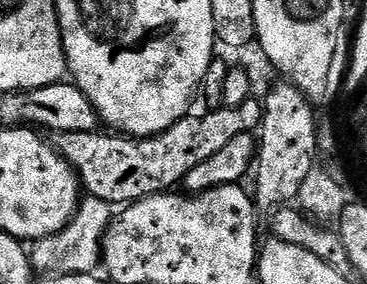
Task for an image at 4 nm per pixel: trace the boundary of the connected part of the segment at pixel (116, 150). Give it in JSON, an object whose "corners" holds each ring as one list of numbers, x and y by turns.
{"corners":[[248,97,239,107,220,106,219,111,211,111,200,123,190,123,190,118,184,117,175,122,160,135,148,135,145,139,124,137,118,133,100,133,99,131,65,131,58,136,57,150,65,162,75,171,82,190,92,199,100,199,112,205,135,203,150,195,167,193,174,185,182,184,183,178,201,161,209,161,213,153,223,149,225,145,238,135,254,132,262,121,263,108,254,98]]}

